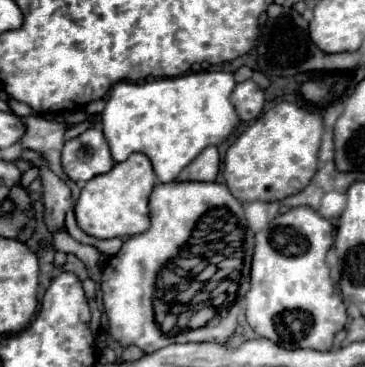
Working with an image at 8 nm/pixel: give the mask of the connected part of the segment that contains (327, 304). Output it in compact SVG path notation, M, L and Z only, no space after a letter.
M332 191L324 195L318 211L306 205L294 207L274 217L264 231L256 233L250 291L244 299L248 325L260 337L284 349L330 351L334 335L348 321L346 307L334 293L330 267L326 263L326 253L334 243L334 225L330 221L342 215L344 205L346 195Z

